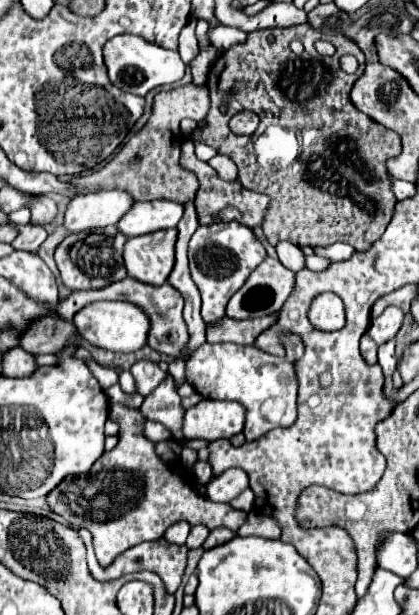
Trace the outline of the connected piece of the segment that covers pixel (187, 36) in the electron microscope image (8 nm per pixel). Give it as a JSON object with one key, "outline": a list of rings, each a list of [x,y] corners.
{"outline":[[[191,16],[179,34],[179,56],[185,64],[189,64],[191,58],[195,58],[199,52],[199,44],[197,44],[197,36],[195,36],[195,24],[197,24],[197,20]]]}

